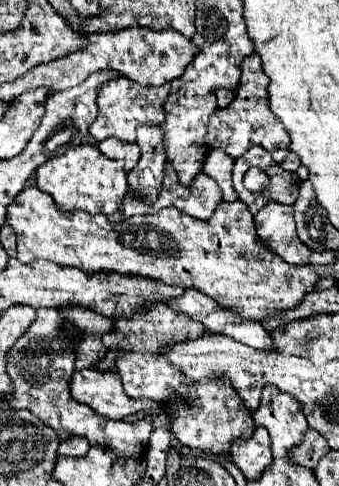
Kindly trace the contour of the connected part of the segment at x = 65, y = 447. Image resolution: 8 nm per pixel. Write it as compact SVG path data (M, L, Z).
M71 436L59 444L61 456L85 456L89 450L89 442L81 436Z

